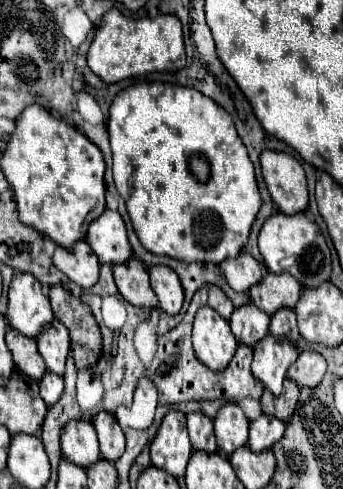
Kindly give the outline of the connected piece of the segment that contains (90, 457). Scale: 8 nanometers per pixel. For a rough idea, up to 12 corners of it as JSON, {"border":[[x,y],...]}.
{"border":[[89,419],[67,423],[61,433],[65,459],[87,469],[101,459]]}

